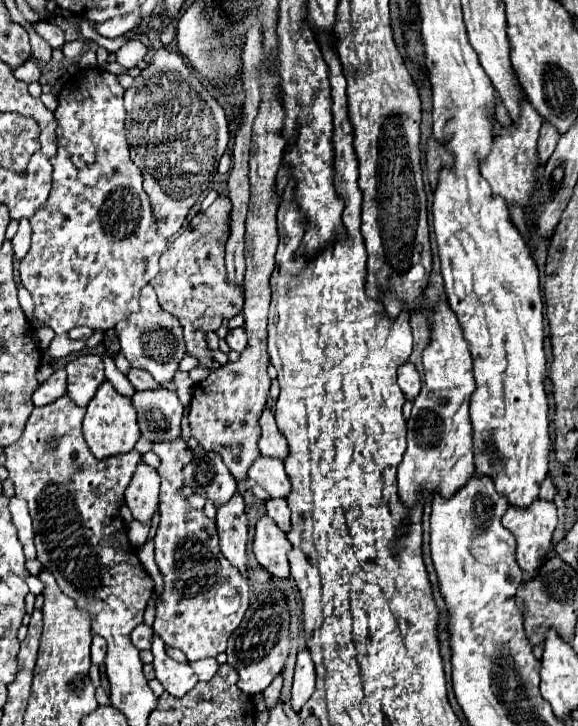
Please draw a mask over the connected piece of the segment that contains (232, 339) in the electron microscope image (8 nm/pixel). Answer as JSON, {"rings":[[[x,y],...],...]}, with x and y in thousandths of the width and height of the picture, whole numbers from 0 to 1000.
{"rings":[[[398,453],[394,461],[391,461],[391,472],[394,472],[394,478],[398,478],[401,483],[419,486],[419,483],[426,481],[426,472],[429,472],[422,453]]]}

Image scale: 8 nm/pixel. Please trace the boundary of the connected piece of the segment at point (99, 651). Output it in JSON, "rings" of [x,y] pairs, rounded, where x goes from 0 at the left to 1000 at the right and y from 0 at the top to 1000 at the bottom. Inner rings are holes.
{"rings":[[[163,875],[163,880],[159,880],[159,913],[173,916],[183,905],[183,894],[187,894],[183,883],[173,875]]]}

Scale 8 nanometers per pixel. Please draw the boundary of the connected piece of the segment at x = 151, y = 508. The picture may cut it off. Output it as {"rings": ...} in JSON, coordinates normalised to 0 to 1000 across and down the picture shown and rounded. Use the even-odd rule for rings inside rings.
{"rings":[[[242,638],[228,665],[215,679],[215,693],[228,704],[228,712],[242,720],[260,720],[270,701],[273,701],[273,676],[277,676],[277,657],[270,646]]]}

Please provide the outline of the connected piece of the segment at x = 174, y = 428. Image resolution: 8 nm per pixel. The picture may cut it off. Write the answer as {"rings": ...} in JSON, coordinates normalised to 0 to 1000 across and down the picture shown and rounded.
{"rings":[[[298,536],[235,539],[228,558],[239,569],[239,585],[263,610],[301,607],[311,599],[311,577],[318,561]]]}

